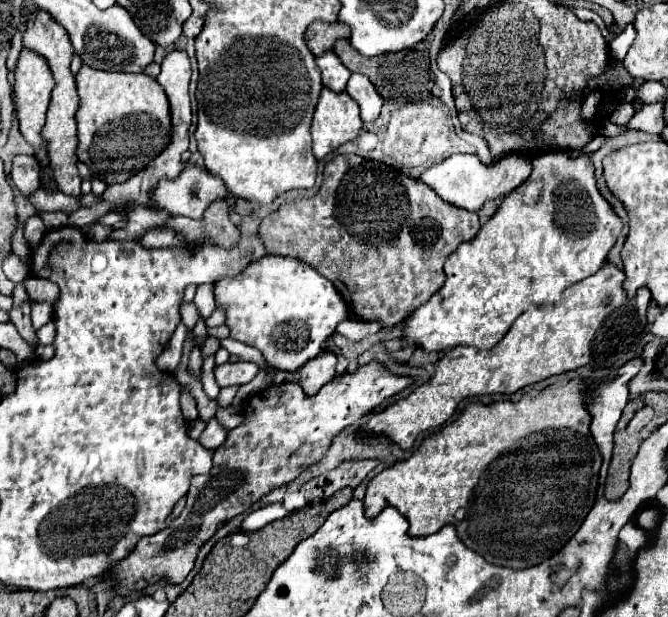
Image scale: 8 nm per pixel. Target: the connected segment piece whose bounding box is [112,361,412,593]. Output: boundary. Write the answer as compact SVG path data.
M380 361L366 363L354 373L336 375L316 395L306 395L298 383L270 385L246 399L242 405L244 421L228 431L228 439L214 451L214 467L206 475L192 479L186 495L188 503L180 517L158 535L138 541L138 547L118 567L112 577L120 593L144 589L148 583L168 579L180 583L194 567L194 559L204 541L232 517L244 513L272 489L298 479L306 469L318 463L330 449L334 437L350 425L360 423L384 399L412 385L406 375L394 375Z

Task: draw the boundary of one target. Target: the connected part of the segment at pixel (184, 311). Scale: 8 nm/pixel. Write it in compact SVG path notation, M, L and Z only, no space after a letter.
M182 303L182 305L180 305L180 315L182 315L182 323L184 323L188 329L194 329L194 325L196 325L198 319L200 319L200 313L198 313L198 309L194 307L194 303Z

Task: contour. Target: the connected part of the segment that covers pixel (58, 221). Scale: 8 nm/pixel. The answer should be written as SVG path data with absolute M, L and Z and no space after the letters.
M36 210L36 213L42 218L47 230L57 229L67 225L68 215L62 213L62 211L46 213Z

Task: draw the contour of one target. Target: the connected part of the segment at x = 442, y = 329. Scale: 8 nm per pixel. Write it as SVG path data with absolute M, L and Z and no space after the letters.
M558 151L540 155L532 161L532 181L534 179L542 181L540 199L536 203L530 205L524 201L524 185L516 187L502 199L500 209L488 219L488 223L482 225L478 235L462 243L446 259L446 283L428 303L418 307L408 317L404 345L414 343L426 351L442 351L456 345L492 349L500 339L504 339L510 325L526 311L530 303L544 307L554 305L566 287L594 275L606 263L606 255L622 231L622 219L614 213L612 205L598 189L592 153L576 159Z

